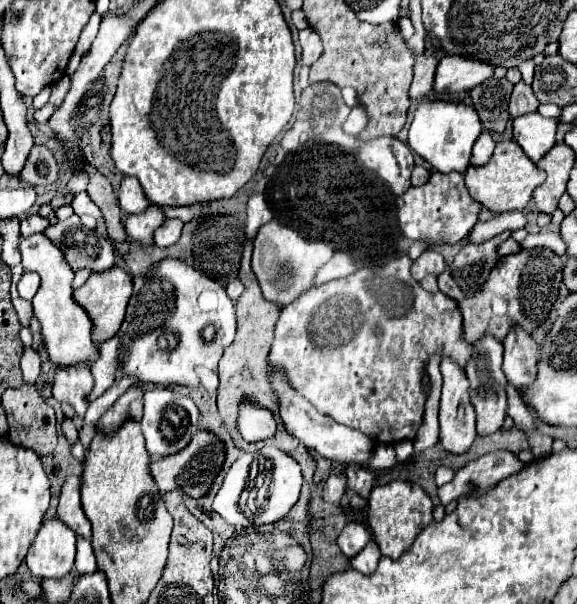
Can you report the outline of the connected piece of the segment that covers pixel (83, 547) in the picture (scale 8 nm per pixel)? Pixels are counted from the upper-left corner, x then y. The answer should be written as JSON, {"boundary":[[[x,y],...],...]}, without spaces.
{"boundary":[[[77,539],[77,561],[75,561],[75,569],[79,569],[79,575],[91,575],[91,573],[97,571],[95,557],[93,557],[93,551],[91,551],[91,541]]]}

